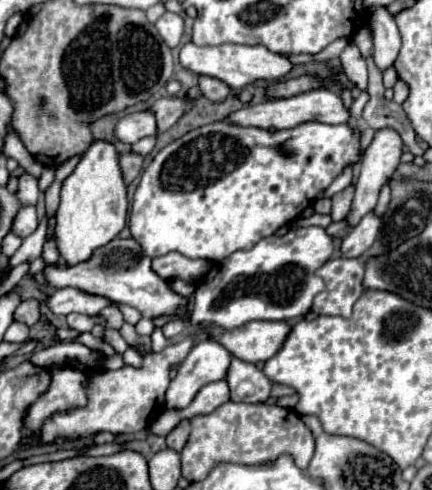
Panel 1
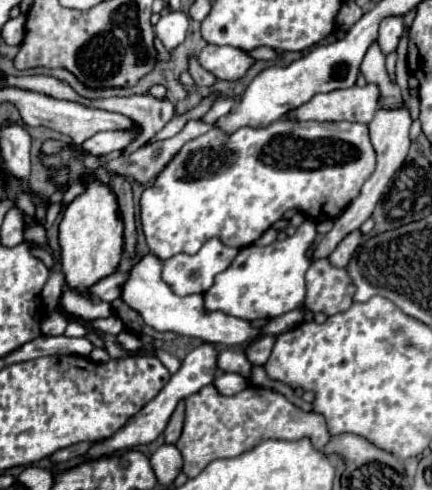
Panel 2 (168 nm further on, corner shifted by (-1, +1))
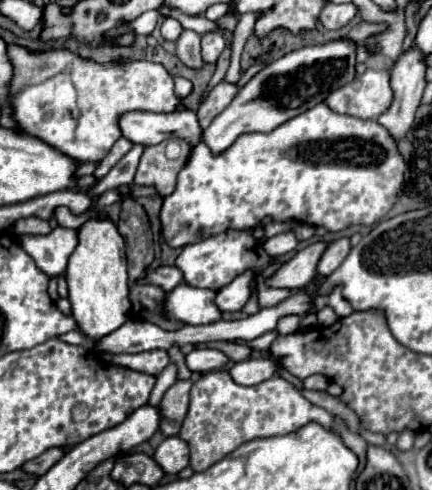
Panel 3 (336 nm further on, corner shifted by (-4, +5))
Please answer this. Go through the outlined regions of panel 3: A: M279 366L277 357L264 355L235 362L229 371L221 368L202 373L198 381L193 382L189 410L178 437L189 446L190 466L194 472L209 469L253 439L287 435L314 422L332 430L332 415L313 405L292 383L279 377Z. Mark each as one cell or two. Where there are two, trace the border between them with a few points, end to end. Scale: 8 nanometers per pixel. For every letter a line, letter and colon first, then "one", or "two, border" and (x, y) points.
A: two, border (228, 371), (232, 379), (242, 385), (257, 384), (275, 375), (277, 376)

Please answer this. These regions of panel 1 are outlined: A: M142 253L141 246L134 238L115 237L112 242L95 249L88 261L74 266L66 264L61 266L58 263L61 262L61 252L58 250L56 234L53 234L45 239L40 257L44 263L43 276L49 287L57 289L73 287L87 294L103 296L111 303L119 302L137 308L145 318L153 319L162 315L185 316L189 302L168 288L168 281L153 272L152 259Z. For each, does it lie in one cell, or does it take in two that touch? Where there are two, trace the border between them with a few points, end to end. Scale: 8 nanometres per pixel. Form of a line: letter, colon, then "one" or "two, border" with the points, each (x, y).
A: one

